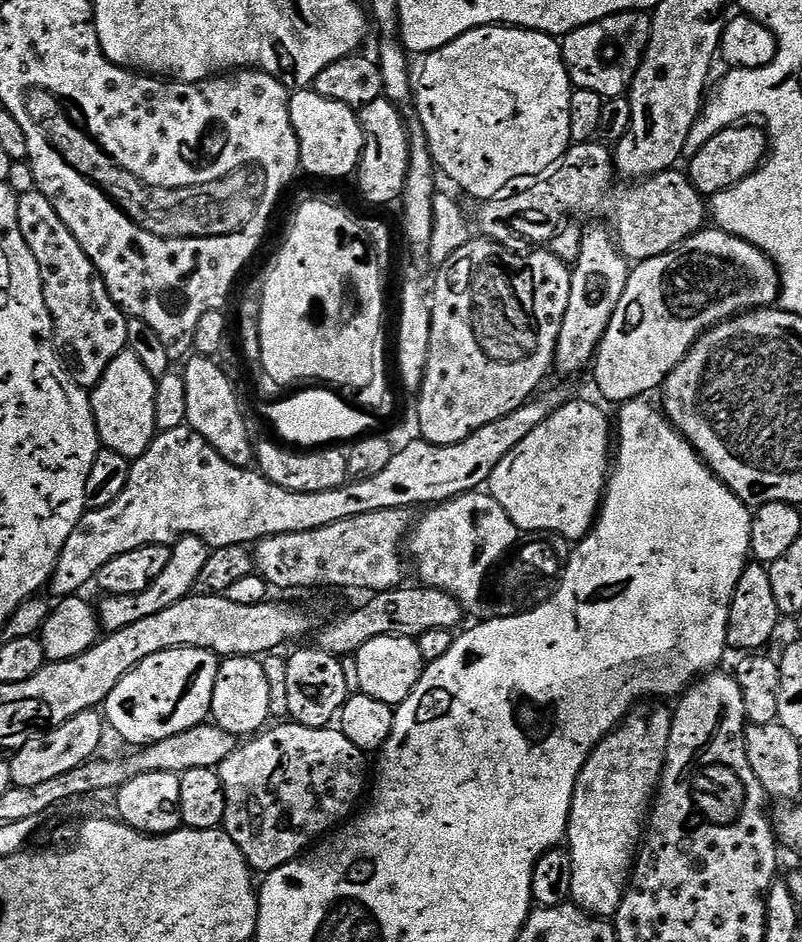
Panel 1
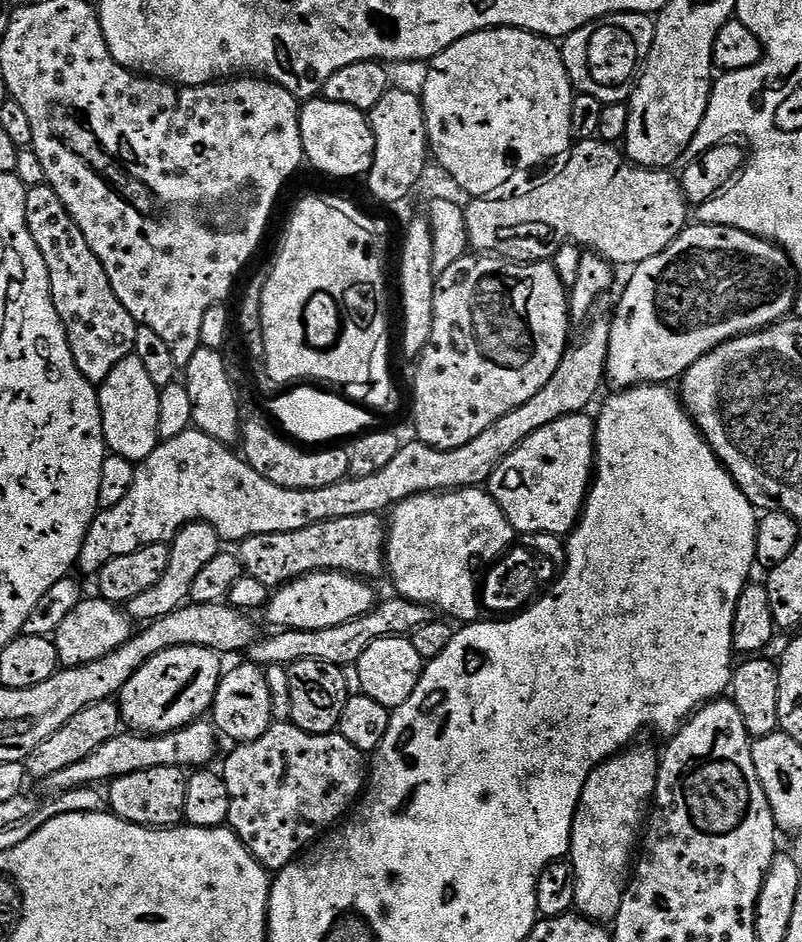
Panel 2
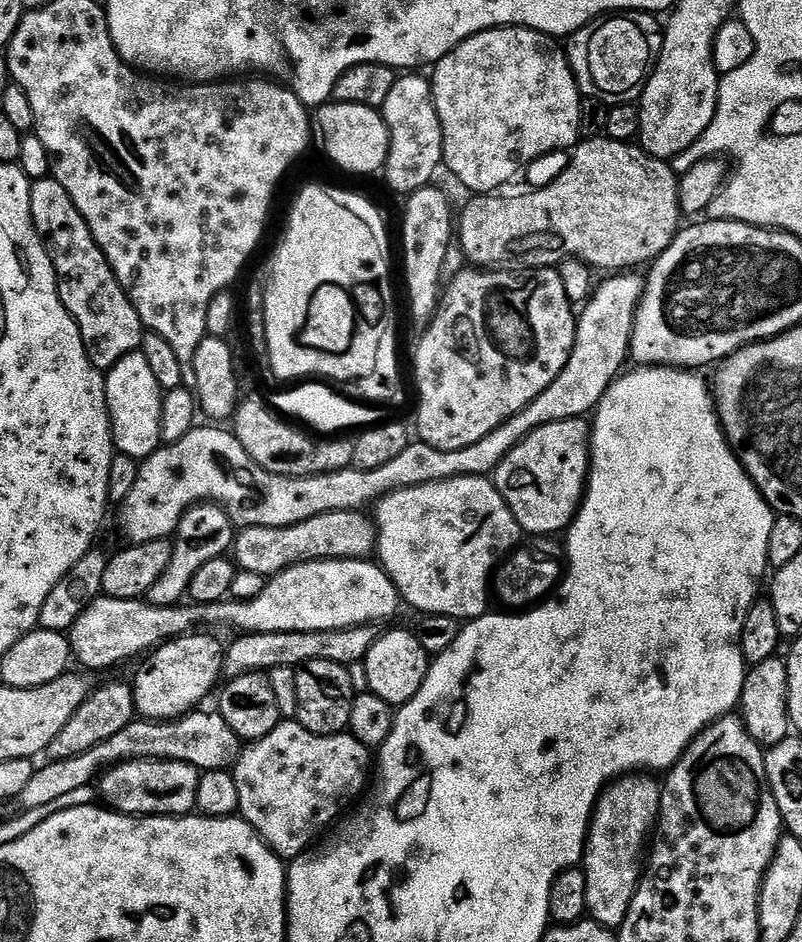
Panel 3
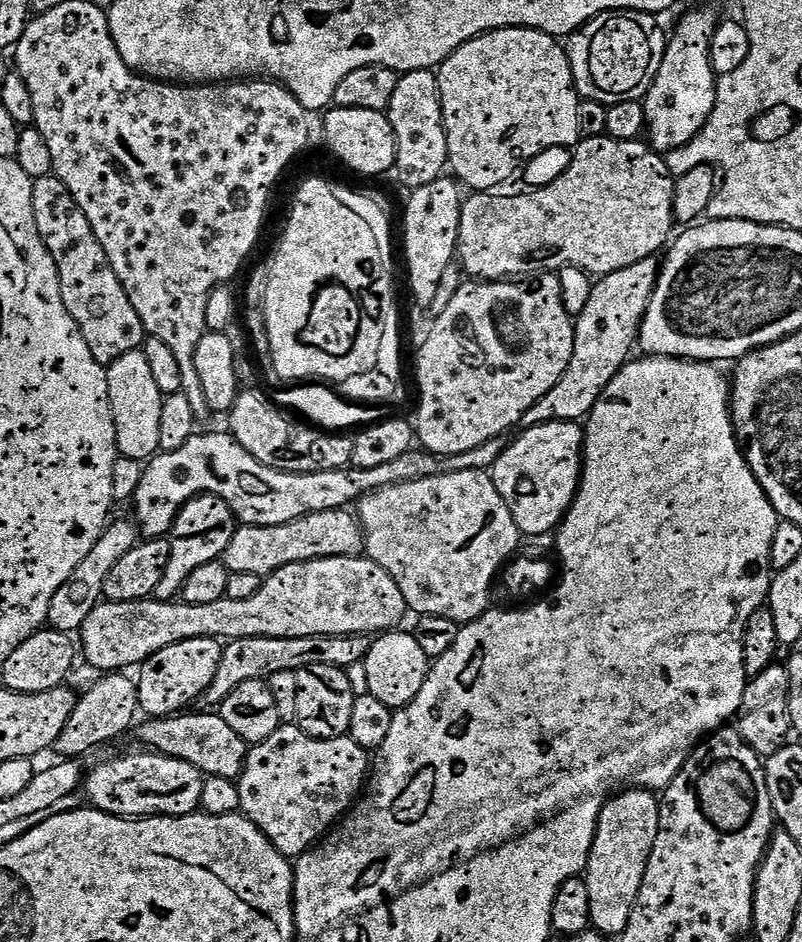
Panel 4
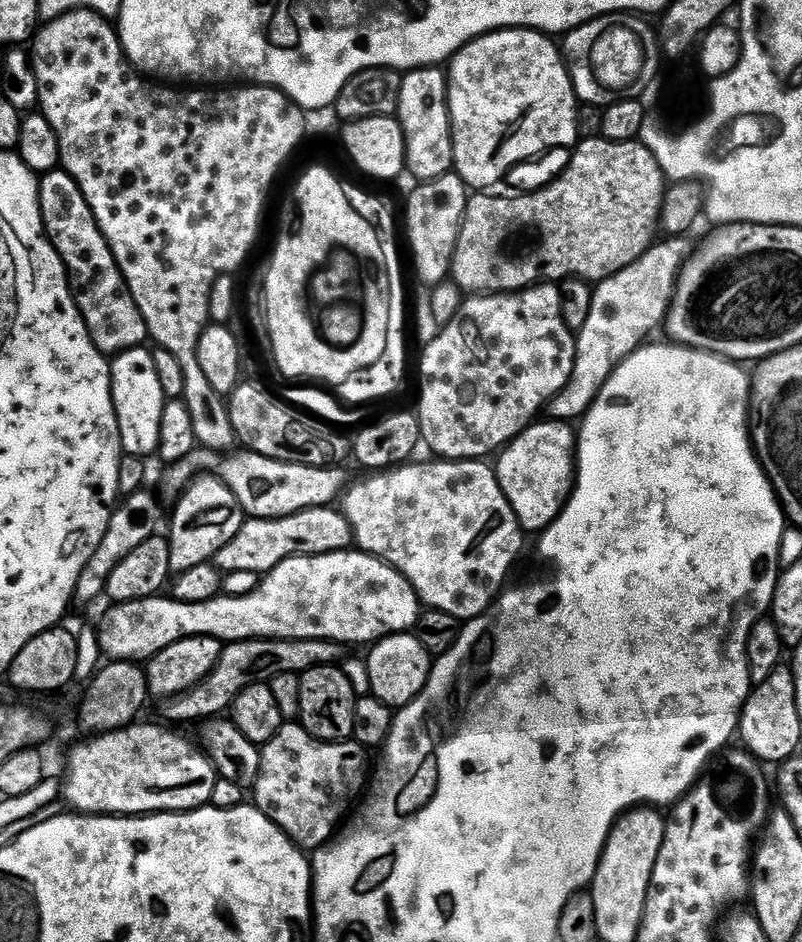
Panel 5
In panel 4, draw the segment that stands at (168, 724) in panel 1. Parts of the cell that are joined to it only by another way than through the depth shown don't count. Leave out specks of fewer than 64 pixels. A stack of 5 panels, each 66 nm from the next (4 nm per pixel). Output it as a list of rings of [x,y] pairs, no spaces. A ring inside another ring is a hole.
[[[211,636],[190,638],[166,650],[158,650],[150,659],[139,665],[136,689],[140,699],[140,712],[148,718],[174,716],[183,713],[195,700],[199,701],[204,691],[218,674],[218,662],[224,653],[221,641]]]

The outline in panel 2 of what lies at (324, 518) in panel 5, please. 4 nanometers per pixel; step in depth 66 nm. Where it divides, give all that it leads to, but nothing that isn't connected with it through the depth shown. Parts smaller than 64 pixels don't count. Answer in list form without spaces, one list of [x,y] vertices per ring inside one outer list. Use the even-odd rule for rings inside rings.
[[[377,514],[358,518],[334,518],[293,532],[258,534],[239,545],[238,555],[247,575],[258,578],[269,590],[312,572],[347,572],[350,576],[373,578],[386,572],[386,524]]]

